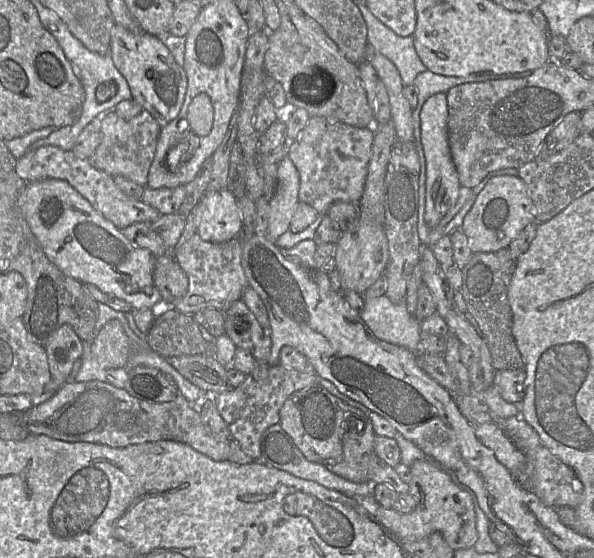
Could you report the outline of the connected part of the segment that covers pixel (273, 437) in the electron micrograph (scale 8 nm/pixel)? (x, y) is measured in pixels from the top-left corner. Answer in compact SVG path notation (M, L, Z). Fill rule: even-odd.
M279 423L270 426L264 431L261 436L260 447L260 461L255 462L261 462L267 466L286 471L298 478L314 481L328 489L337 490L348 497L354 495L373 495L373 486L375 484L372 484L369 481L362 483L349 481L334 474L325 466L307 460L299 448L295 445L292 438L282 429Z

